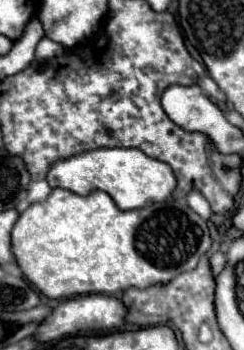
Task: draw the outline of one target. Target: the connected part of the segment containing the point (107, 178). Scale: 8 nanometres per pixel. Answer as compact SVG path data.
M94 149L86 151L86 155L74 155L74 159L66 159L62 163L54 163L50 167L46 181L50 187L62 187L78 195L90 195L96 191L108 193L118 209L122 211L132 211L132 209L142 209L150 207L152 203L166 201L172 197L176 189L176 177L172 169L148 155L144 155L138 149Z

